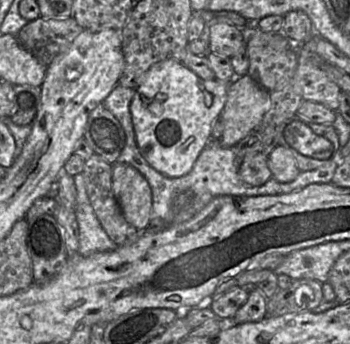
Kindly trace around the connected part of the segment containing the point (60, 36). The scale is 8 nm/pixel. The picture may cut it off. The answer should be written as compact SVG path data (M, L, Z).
M39 16L22 27L17 39L47 68L58 54L70 48L83 30L73 16L68 18Z

